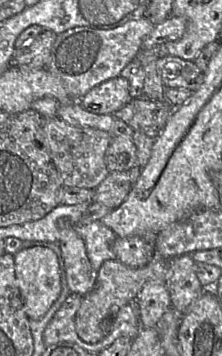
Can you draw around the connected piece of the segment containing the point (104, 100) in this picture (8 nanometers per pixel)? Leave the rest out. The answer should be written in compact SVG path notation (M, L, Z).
M118 76L93 87L81 98L80 104L91 113L112 115L132 99L129 82Z

